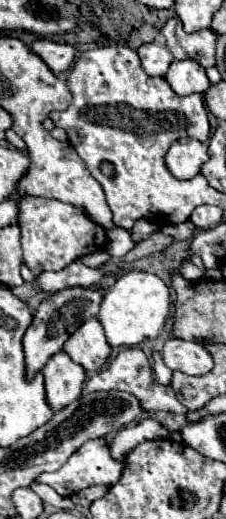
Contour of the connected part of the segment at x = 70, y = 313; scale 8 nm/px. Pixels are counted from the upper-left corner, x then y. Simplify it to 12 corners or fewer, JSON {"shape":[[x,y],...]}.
{"shape":[[67,287],[41,301],[23,337],[27,377],[83,321],[103,291]]}

